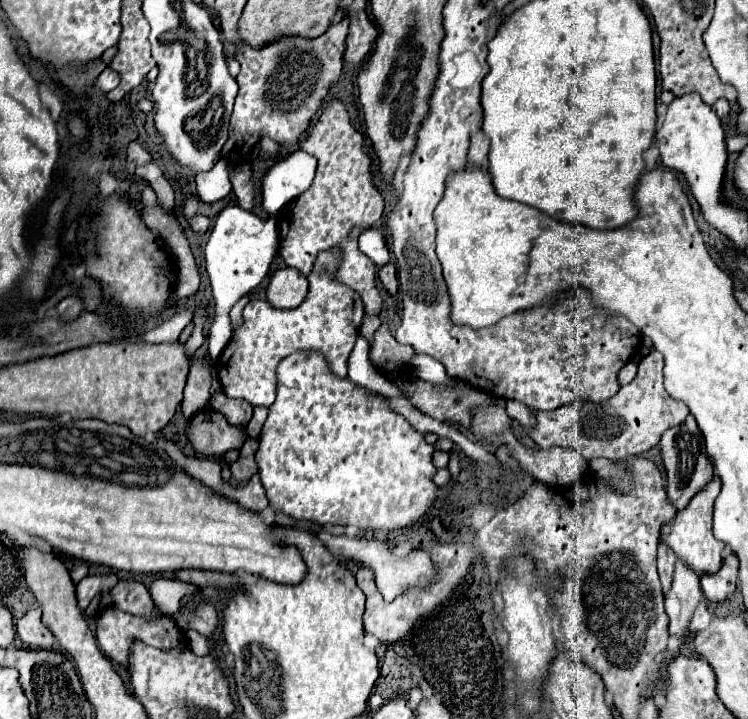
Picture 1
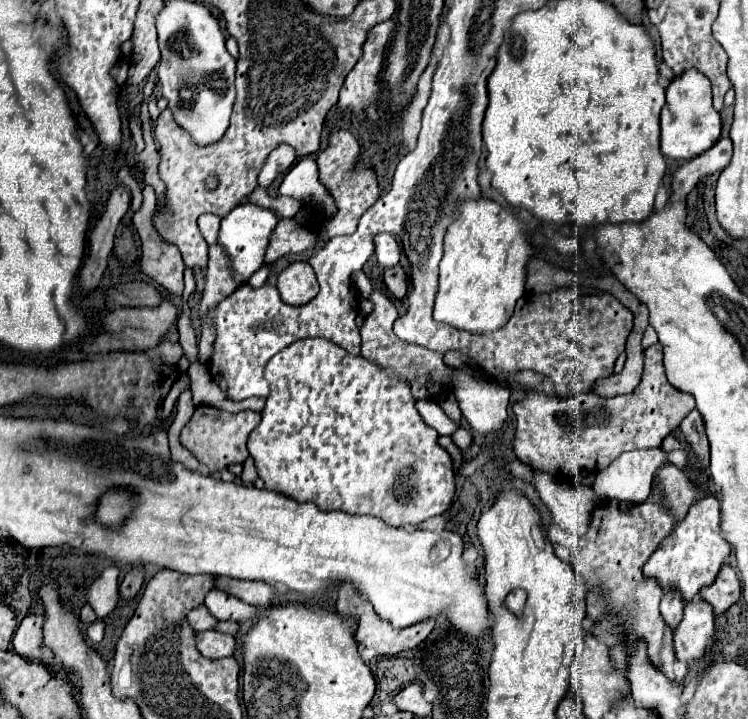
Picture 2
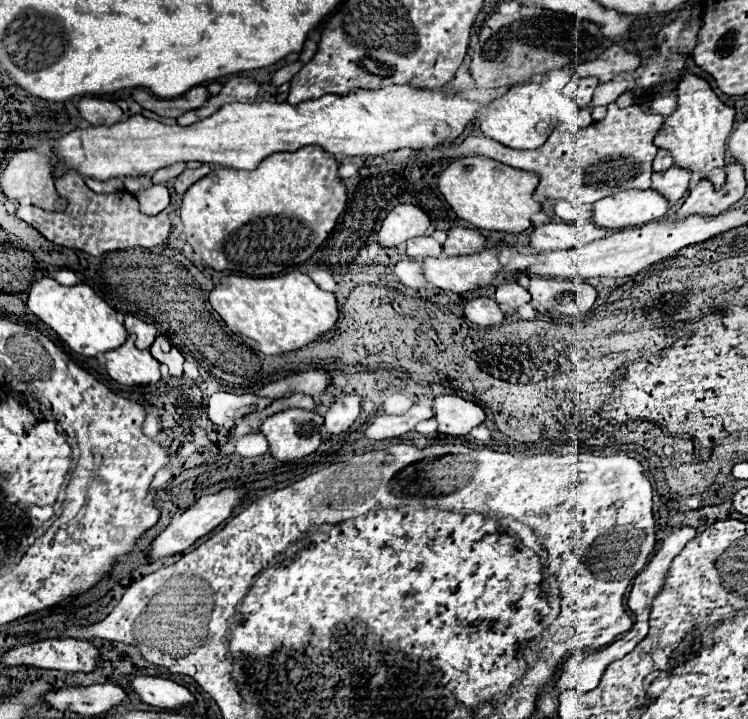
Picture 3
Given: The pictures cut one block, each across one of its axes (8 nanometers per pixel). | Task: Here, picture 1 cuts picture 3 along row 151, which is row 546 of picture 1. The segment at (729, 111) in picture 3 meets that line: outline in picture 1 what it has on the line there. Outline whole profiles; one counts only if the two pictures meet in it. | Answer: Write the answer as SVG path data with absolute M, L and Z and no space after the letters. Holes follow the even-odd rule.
M714 476L712 482L702 492L698 492L690 500L690 504L676 514L676 518L672 522L664 524L660 530L660 540L664 544L668 544L688 568L694 568L694 572L698 572L698 576L704 572L716 574L722 564L724 544L718 542L712 534L712 512L714 512L714 500L716 500L718 492L720 492L720 480L718 480L718 476Z

